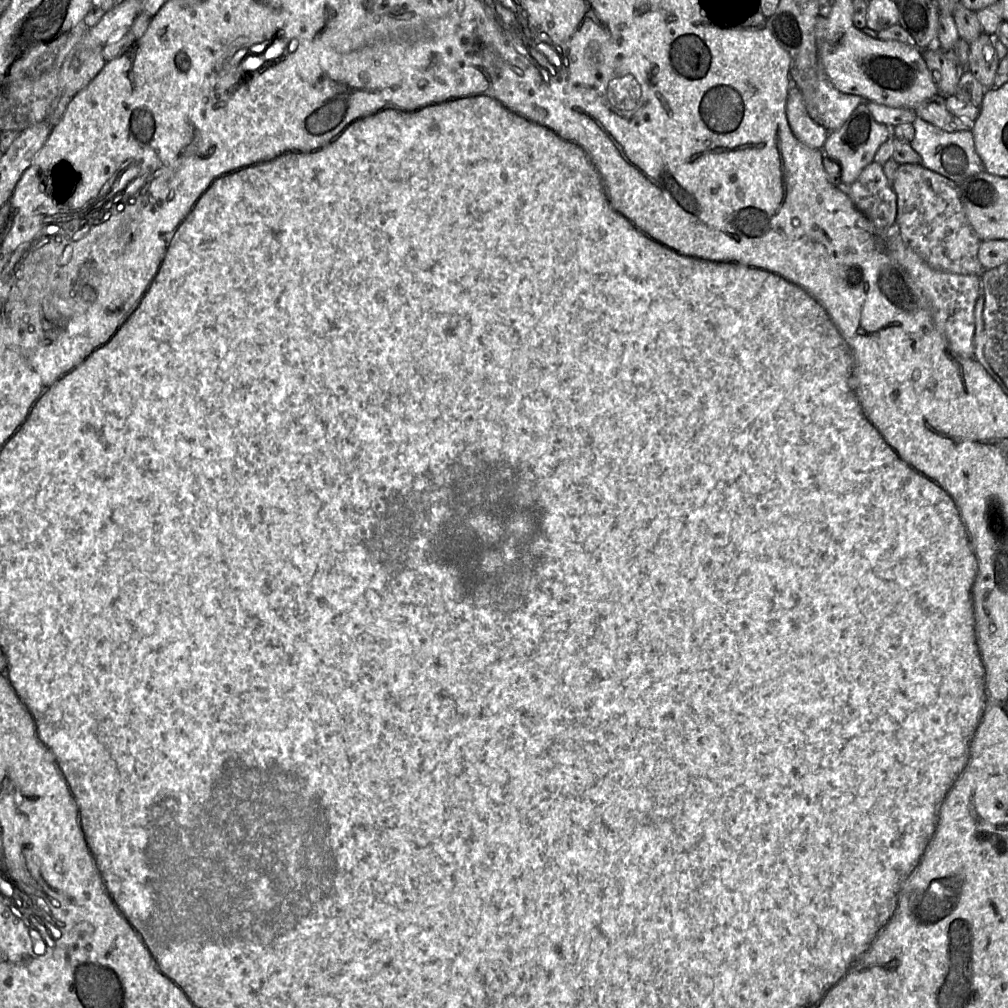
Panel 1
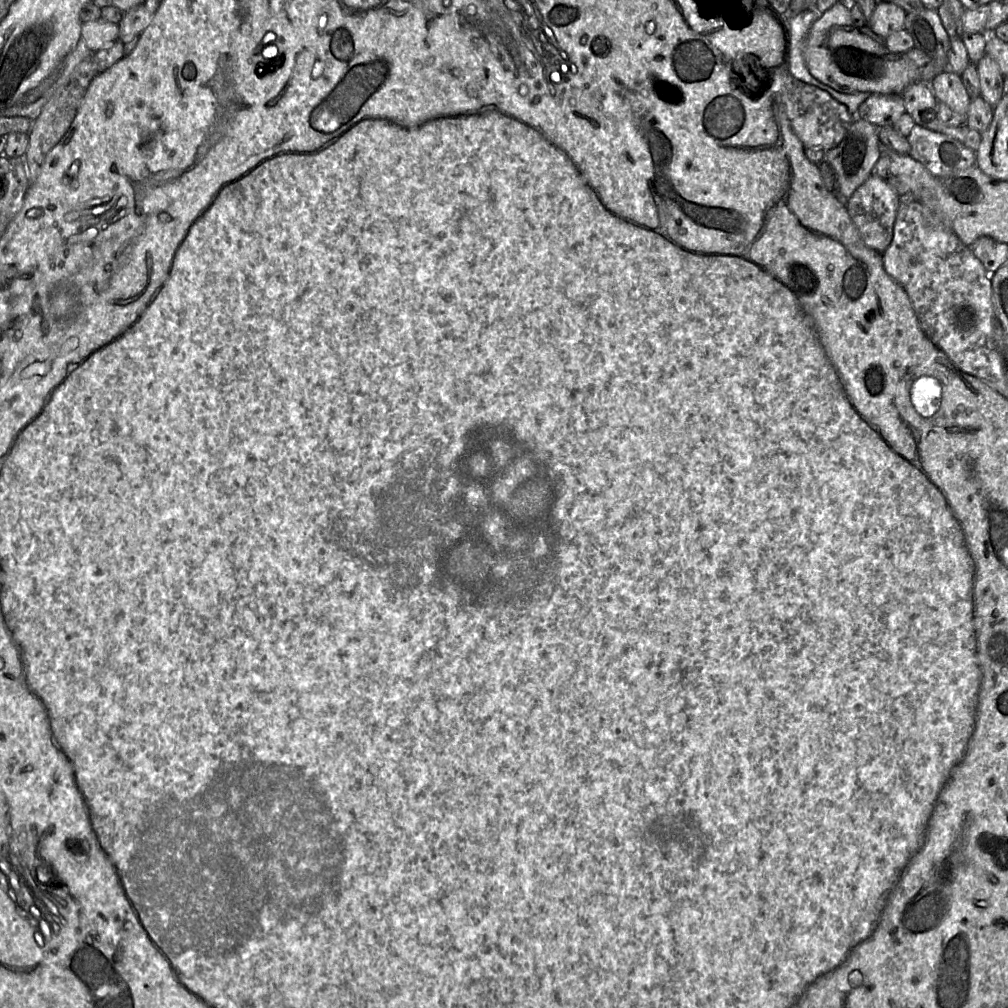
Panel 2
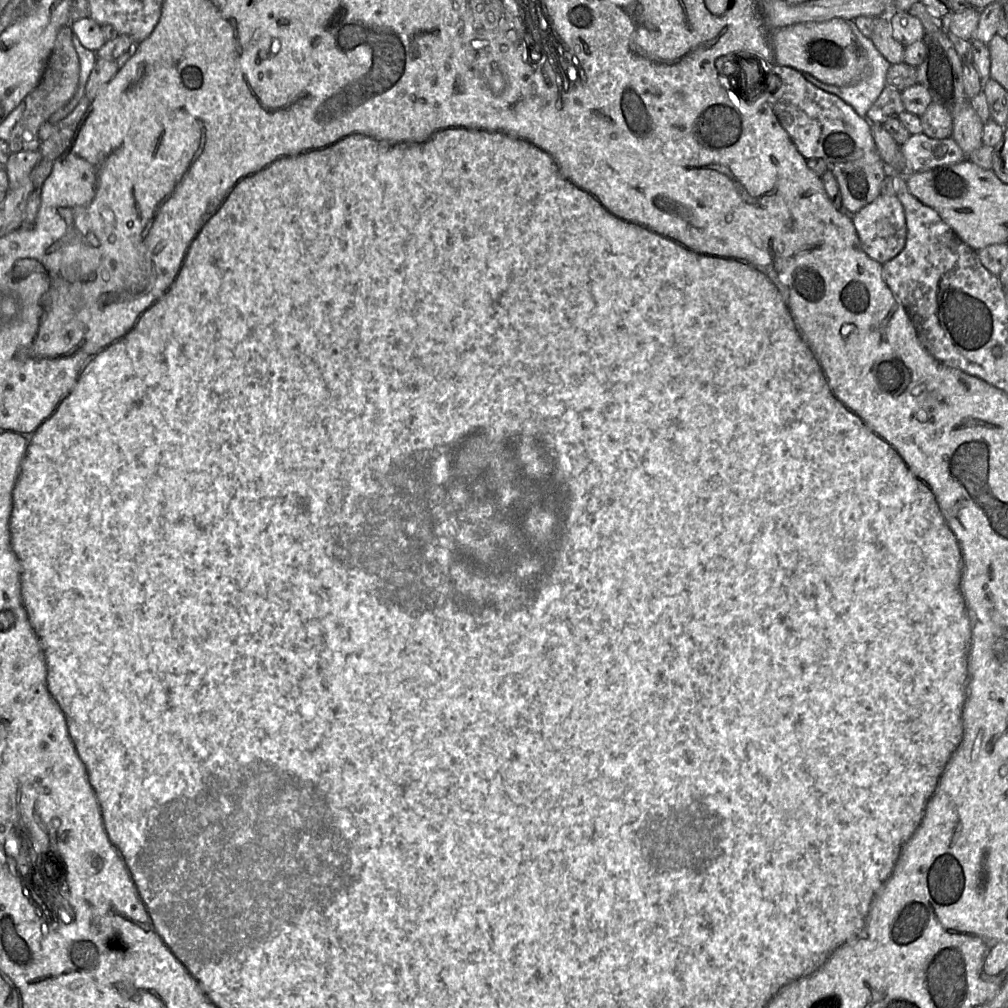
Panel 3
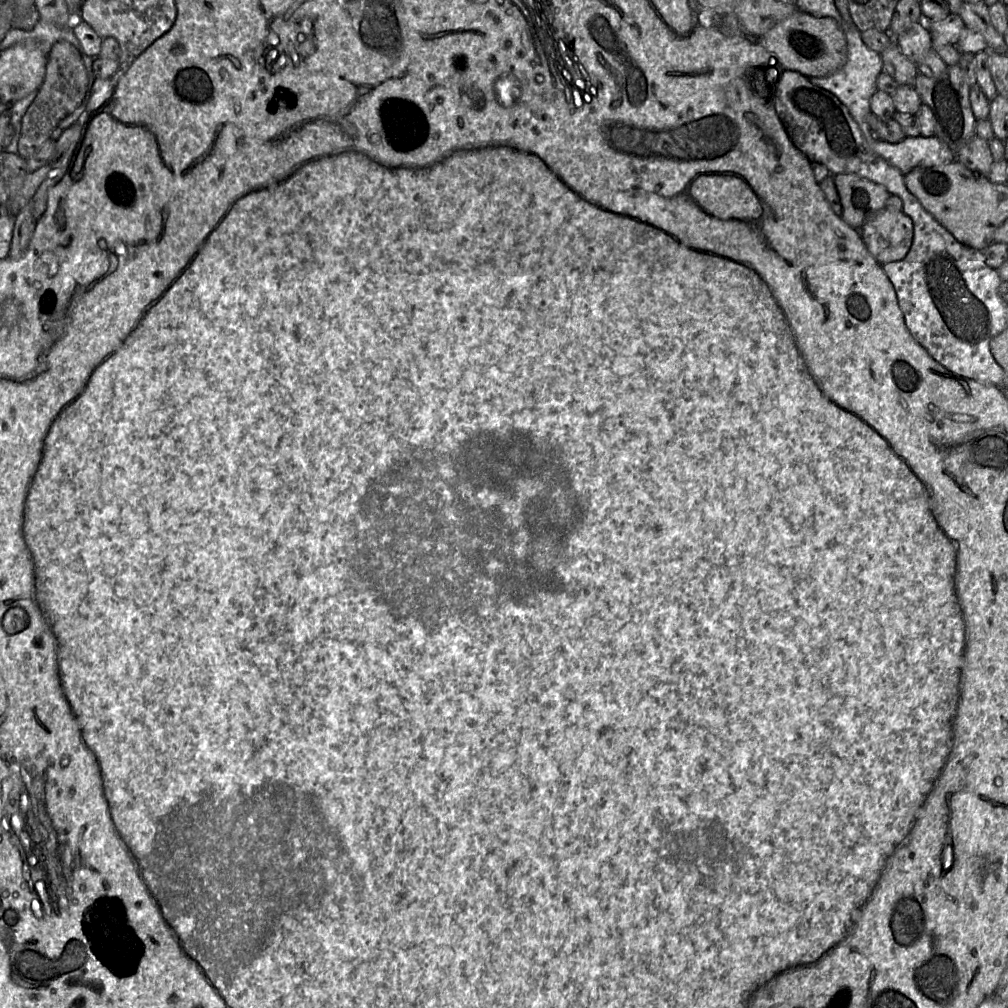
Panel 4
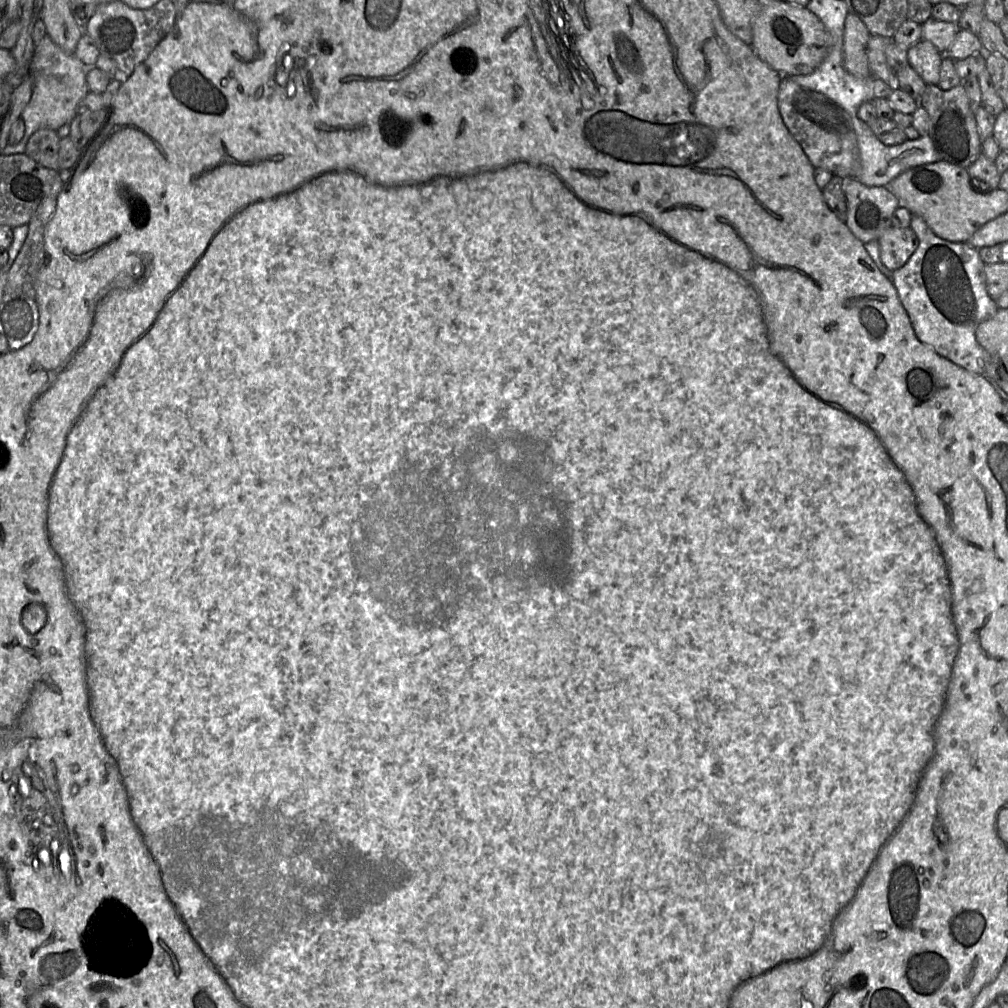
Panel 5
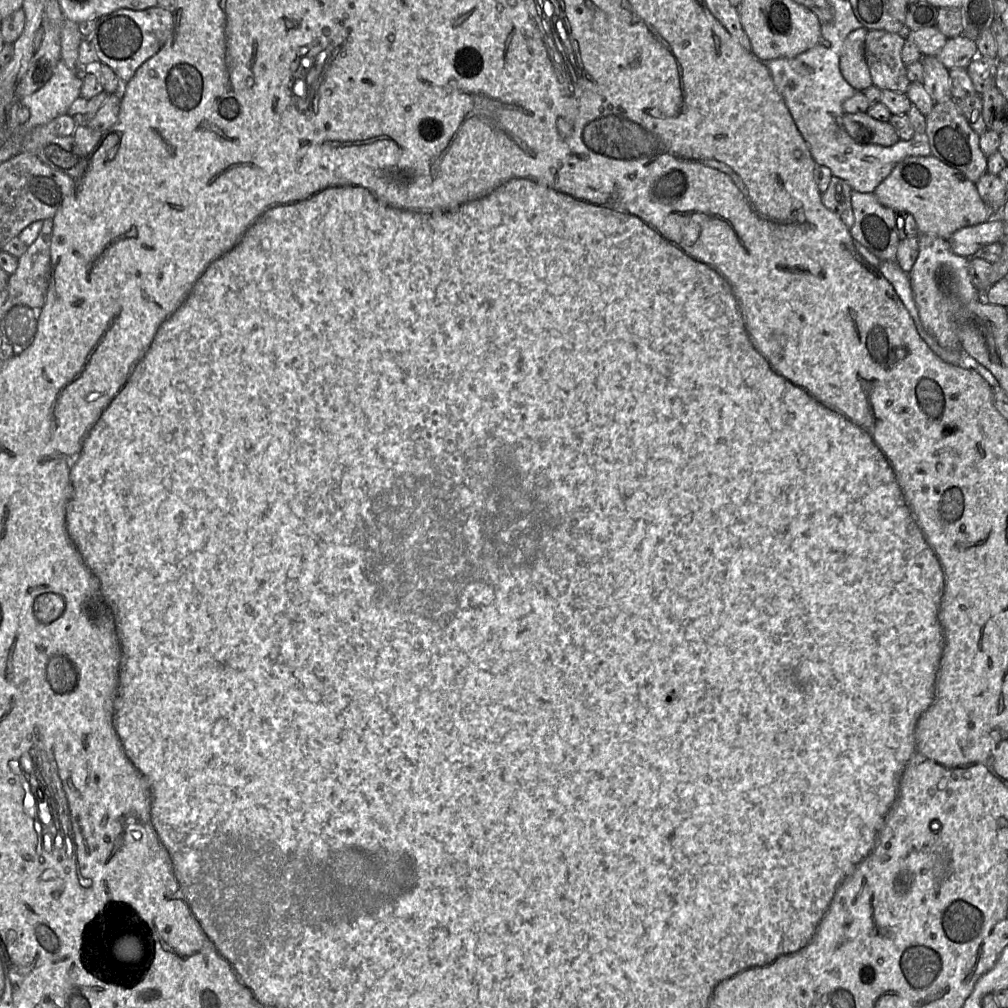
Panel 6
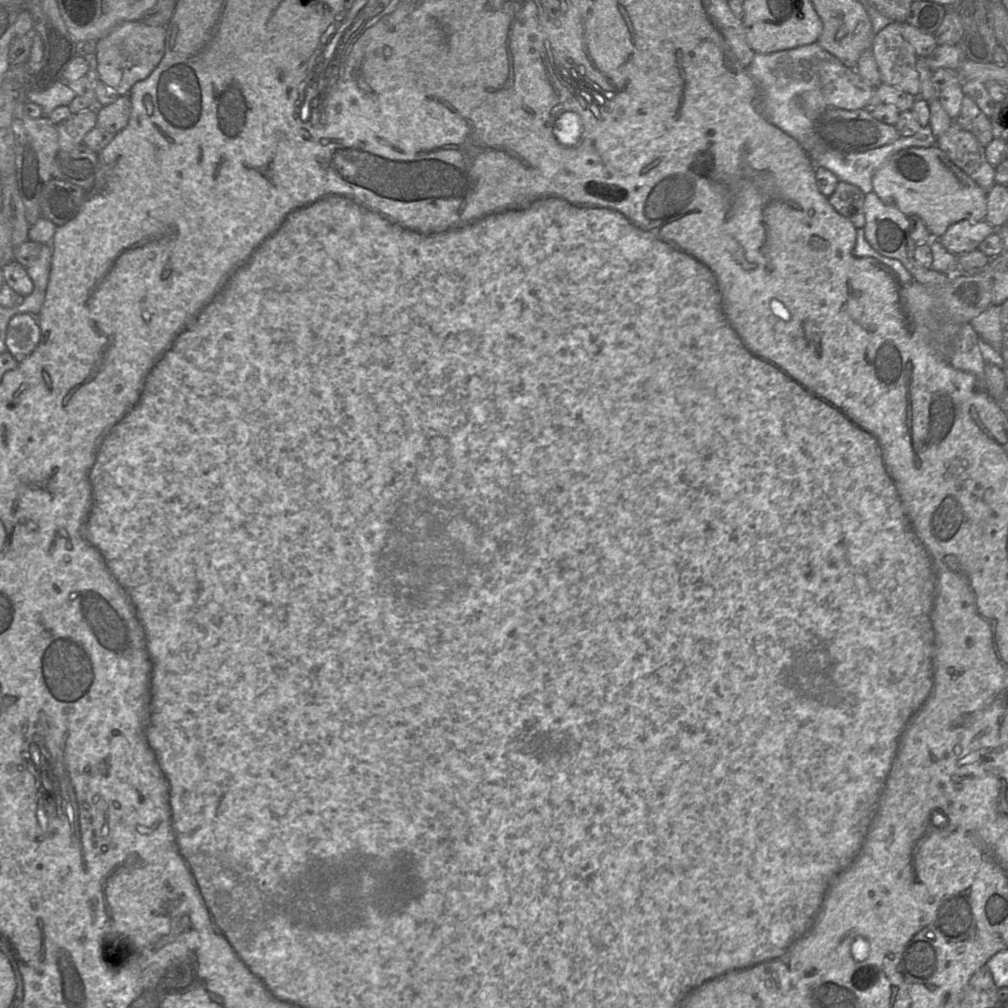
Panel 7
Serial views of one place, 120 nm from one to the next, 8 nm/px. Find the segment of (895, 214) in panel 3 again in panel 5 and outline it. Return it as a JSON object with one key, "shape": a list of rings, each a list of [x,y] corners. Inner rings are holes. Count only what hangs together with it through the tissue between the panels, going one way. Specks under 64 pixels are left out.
{"shape":[[[889,227],[877,240],[880,258],[890,271],[901,268],[918,246],[918,238],[910,228]]]}

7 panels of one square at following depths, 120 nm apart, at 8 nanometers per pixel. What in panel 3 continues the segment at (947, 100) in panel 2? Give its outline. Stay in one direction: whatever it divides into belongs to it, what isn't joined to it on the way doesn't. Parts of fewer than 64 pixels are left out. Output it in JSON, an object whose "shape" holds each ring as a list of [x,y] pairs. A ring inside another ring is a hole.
{"shape":[[[970,102],[958,105],[951,112],[953,118],[952,138],[961,148],[966,158],[983,145],[983,123],[971,107]]]}

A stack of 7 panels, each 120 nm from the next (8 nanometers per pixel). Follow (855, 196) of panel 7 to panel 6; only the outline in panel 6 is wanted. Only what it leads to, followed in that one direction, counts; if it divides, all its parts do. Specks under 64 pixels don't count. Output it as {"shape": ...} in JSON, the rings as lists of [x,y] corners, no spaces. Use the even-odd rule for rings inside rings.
{"shape":[[[832,176],[827,190],[821,193],[824,206],[835,213],[849,228],[854,224],[854,214],[851,205],[852,188],[847,182]]]}

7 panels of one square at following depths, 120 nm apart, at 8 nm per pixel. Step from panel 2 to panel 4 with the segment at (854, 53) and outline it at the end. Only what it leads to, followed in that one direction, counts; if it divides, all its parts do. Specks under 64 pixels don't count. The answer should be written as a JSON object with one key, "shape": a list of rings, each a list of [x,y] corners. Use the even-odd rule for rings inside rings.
{"shape":[[[797,11],[769,29],[759,40],[783,70],[799,72],[806,77],[826,77],[841,69],[848,57],[843,27],[832,17],[817,17]]]}

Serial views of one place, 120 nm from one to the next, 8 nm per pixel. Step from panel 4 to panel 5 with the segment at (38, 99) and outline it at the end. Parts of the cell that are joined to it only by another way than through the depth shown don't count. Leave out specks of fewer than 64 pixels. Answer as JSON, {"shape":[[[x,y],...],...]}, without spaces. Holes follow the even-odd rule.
{"shape":[[[39,129],[29,138],[24,153],[43,167],[59,172],[60,140],[55,130]]]}

